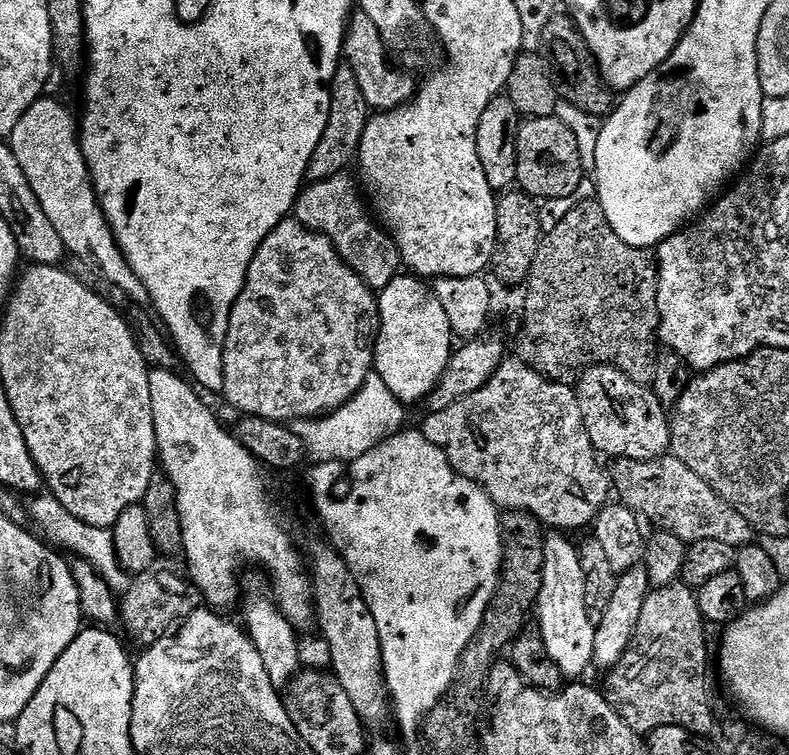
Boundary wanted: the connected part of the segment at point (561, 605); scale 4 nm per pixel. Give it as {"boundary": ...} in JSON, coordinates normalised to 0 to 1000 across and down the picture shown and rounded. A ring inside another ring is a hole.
{"boundary":[[[700,707],[689,718],[689,770],[682,796],[682,840],[692,850],[697,872],[702,872],[715,897],[735,898],[744,885],[752,883],[755,828],[748,824],[748,813],[743,808],[743,766],[735,743],[735,727],[715,710],[719,709]]]}

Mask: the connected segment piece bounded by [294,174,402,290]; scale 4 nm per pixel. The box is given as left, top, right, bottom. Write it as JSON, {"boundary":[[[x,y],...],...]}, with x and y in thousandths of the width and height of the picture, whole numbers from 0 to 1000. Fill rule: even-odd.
{"boundary":[[[432,230],[423,236],[392,242],[375,265],[373,286],[393,305],[398,305],[406,313],[418,315],[418,321],[430,331],[431,340],[471,383],[484,384],[489,379],[494,379],[499,367],[508,364],[507,332],[502,319],[474,290],[463,261],[459,258],[458,245],[450,237],[446,240],[444,234],[445,232]]]}

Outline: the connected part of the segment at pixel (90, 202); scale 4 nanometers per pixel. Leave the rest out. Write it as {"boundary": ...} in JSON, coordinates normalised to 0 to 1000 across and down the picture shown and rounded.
{"boundary":[[[54,127],[28,154],[13,189],[24,219],[33,228],[53,275],[77,311],[82,330],[93,340],[110,344],[133,372],[177,403],[189,401],[188,385],[170,360],[127,272],[117,226],[101,191],[99,159],[70,128]]]}

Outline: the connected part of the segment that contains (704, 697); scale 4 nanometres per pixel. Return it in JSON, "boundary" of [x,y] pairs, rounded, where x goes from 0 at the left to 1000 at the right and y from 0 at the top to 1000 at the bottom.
{"boundary":[[[866,771],[823,783],[809,834],[791,870],[769,894],[768,921],[776,938],[807,972],[824,972],[844,962],[859,962],[881,975],[897,977],[907,964],[902,922],[897,918],[897,848],[892,844],[895,823],[882,796],[882,784]]]}

